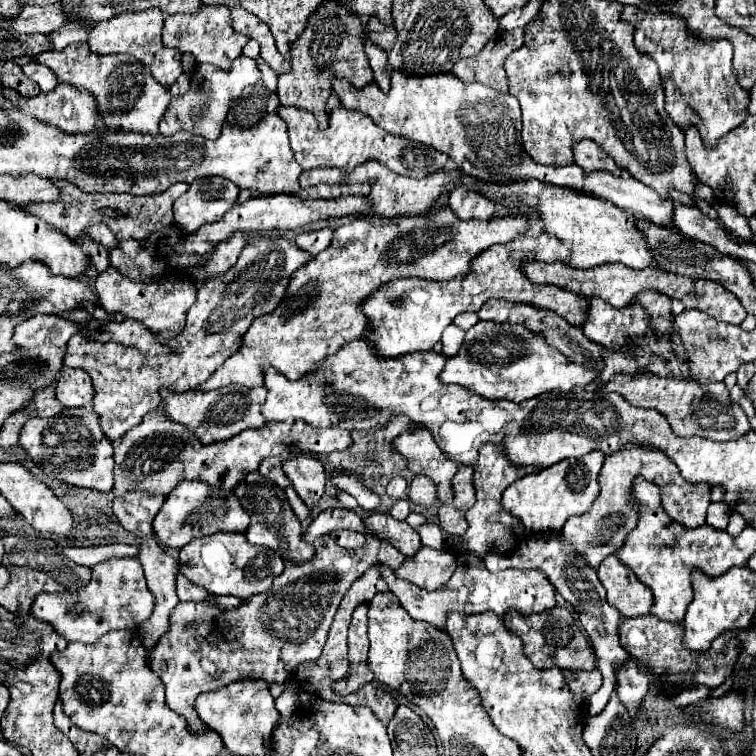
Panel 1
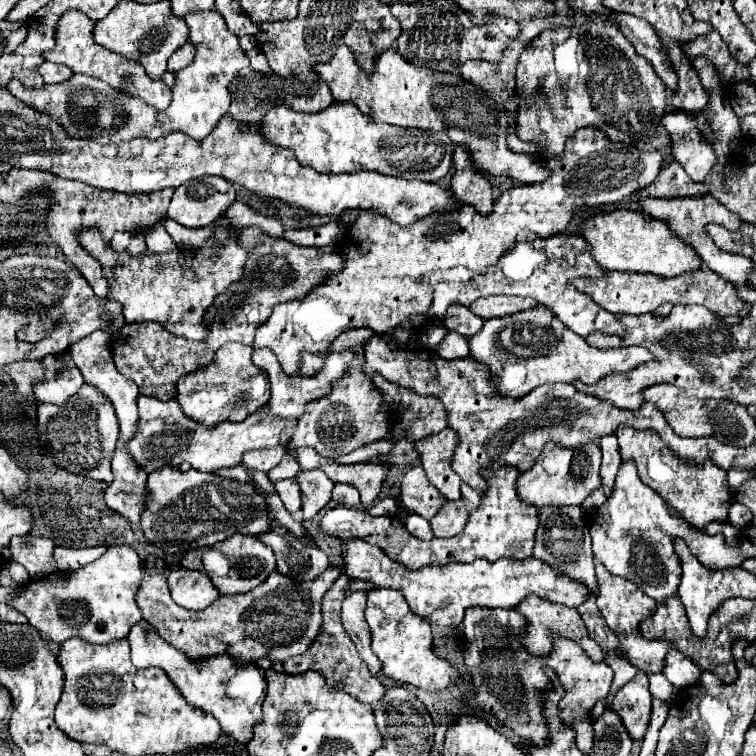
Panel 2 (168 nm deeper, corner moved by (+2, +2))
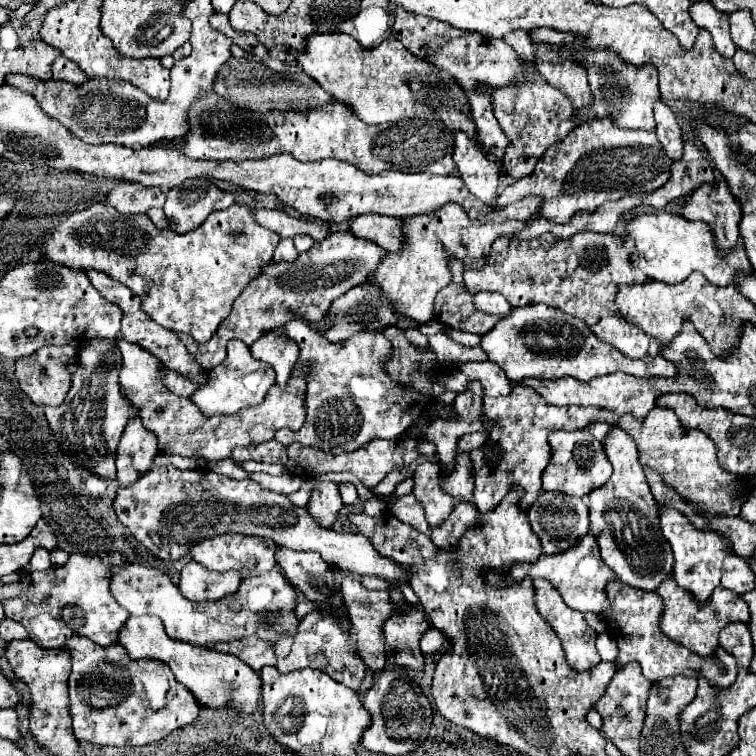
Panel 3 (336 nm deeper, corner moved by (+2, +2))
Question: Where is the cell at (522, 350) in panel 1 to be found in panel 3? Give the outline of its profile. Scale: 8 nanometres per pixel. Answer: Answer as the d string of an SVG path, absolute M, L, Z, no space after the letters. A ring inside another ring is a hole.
M532 304L524 308L514 308L506 318L502 318L490 332L482 336L480 348L488 354L488 360L496 362L508 376L510 382L520 384L526 378L556 380L572 376L582 382L592 378L626 372L634 376L676 376L676 368L662 356L646 354L640 360L624 356L620 350L596 340L594 332L574 316L556 312L546 304Z

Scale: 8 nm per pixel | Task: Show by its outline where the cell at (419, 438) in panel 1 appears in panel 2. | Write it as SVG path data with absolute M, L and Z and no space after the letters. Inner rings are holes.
M446 428L436 436L420 440L416 444L416 450L420 452L422 466L426 470L428 480L448 500L460 500L462 480L456 478L456 474L452 472L452 466L450 466L452 452L456 450L456 432L452 432L452 428Z

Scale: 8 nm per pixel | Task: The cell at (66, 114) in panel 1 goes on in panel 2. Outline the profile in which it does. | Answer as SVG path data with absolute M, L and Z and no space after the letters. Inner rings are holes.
M216 10L192 12L190 16L184 16L184 20L190 26L188 42L196 48L196 56L192 64L174 74L176 82L172 86L172 104L168 106L168 110L150 108L150 104L144 104L134 96L124 96L122 92L116 92L116 88L108 86L100 78L84 74L74 74L66 82L42 88L26 88L18 80L12 80L8 88L22 102L50 114L70 136L76 138L92 140L98 138L104 130L104 144L118 144L132 138L156 140L172 132L184 132L194 140L204 140L230 108L228 84L234 80L236 72L250 62L242 52L238 38L228 32L224 18Z

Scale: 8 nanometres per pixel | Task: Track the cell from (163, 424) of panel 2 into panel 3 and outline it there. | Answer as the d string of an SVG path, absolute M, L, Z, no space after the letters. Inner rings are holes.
M118 340L116 346L122 354L120 384L124 388L124 394L138 408L144 428L156 434L162 454L178 454L178 456L200 458L206 462L218 462L218 460L230 458L232 450L238 446L252 446L252 444L268 442L274 438L274 434L280 428L298 430L305 422L306 381L302 378L308 375L308 364L292 372L292 378L286 390L272 386L262 404L244 408L232 416L226 416L226 414L224 416L204 416L202 412L198 412L196 404L192 404L190 398L180 398L172 392L166 392L166 388L158 382L158 368L162 364L160 360L156 360L156 356L152 356L148 350L128 340Z

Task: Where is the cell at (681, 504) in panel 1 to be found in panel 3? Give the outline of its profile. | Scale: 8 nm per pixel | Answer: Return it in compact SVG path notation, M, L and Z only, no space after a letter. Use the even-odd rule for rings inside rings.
M654 408L644 420L636 420L630 414L624 414L618 424L638 446L640 464L646 468L656 468L664 484L680 494L686 504L696 508L704 520L716 516L738 516L742 502L750 496L750 486L742 476L736 476L720 468L716 460L716 444L700 430L684 428L674 412Z

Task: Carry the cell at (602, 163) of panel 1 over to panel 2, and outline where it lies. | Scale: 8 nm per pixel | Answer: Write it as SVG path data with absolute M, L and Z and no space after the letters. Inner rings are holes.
M580 128L574 136L566 140L566 148L560 156L548 158L540 162L542 168L550 170L550 176L544 182L538 184L522 184L516 188L510 188L498 196L498 204L494 206L492 214L480 216L472 206L462 206L458 210L432 214L412 226L400 226L392 222L388 216L368 212L364 210L356 222L354 228L336 244L336 248L346 258L346 266L342 272L332 274L322 286L314 288L304 300L294 300L286 304L278 304L266 324L262 324L256 330L254 348L270 348L282 366L282 370L290 376L298 372L300 354L304 350L312 354L322 354L330 348L332 340L338 338L342 332L352 328L370 328L378 334L392 334L400 324L408 324L412 316L426 316L432 306L432 290L428 286L428 276L434 270L448 270L454 266L464 264L468 270L476 274L484 274L488 266L496 264L500 256L510 248L516 234L520 230L534 232L540 238L548 238L552 234L564 232L564 228L570 224L574 214L580 208L598 208L604 204L620 202L638 190L650 186L658 174L662 164L660 152L636 152L636 148L628 148L620 142L610 142L600 128Z

